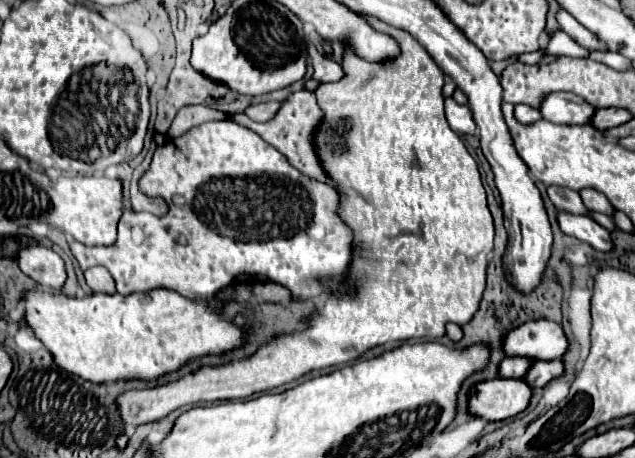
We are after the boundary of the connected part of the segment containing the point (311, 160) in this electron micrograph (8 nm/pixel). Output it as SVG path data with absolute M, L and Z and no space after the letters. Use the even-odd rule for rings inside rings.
M301 90L301 92L291 94L283 102L277 116L273 120L265 122L265 124L257 124L257 122L249 120L245 114L233 114L229 118L235 120L237 124L245 124L247 128L253 128L253 132L257 132L265 142L269 142L277 150L281 150L285 154L285 158L289 160L289 164L295 166L305 176L311 176L311 178L321 180L321 182L327 182L327 176L325 176L325 172L321 172L321 164L317 164L317 156L313 152L313 132L315 132L315 126L321 122L321 108L317 106L313 92Z

